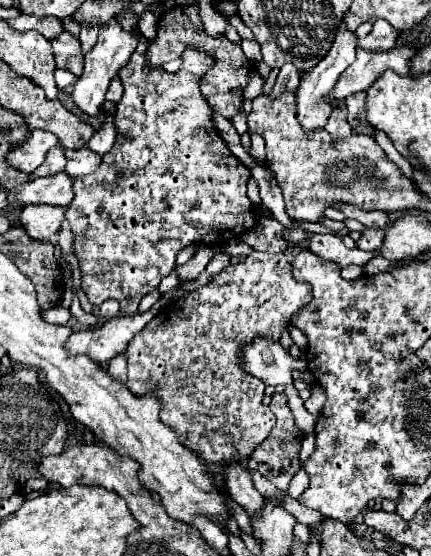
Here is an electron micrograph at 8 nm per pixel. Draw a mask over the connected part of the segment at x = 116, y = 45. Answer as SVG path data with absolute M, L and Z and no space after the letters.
M112 20L110 24L100 26L100 36L98 36L96 46L84 56L84 70L82 70L76 86L74 86L72 100L74 100L74 104L82 112L100 118L100 124L106 120L106 114L102 110L102 104L104 104L104 94L106 94L106 90L110 86L110 80L116 78L118 70L128 62L128 58L132 56L136 44L138 44L138 34L124 32L122 26L118 24L118 20Z

